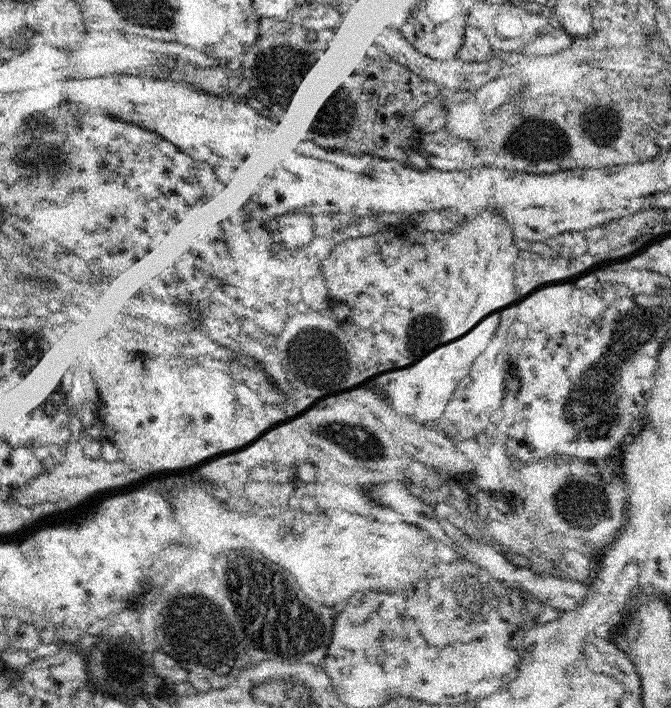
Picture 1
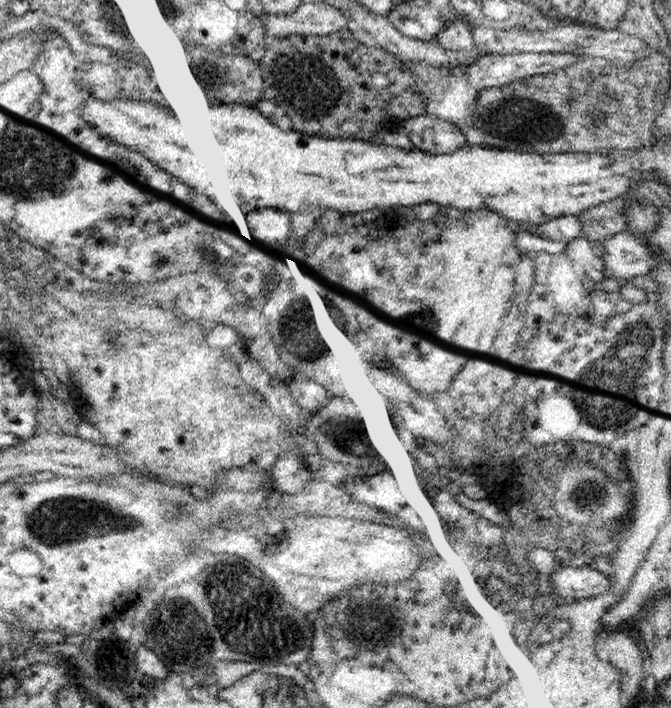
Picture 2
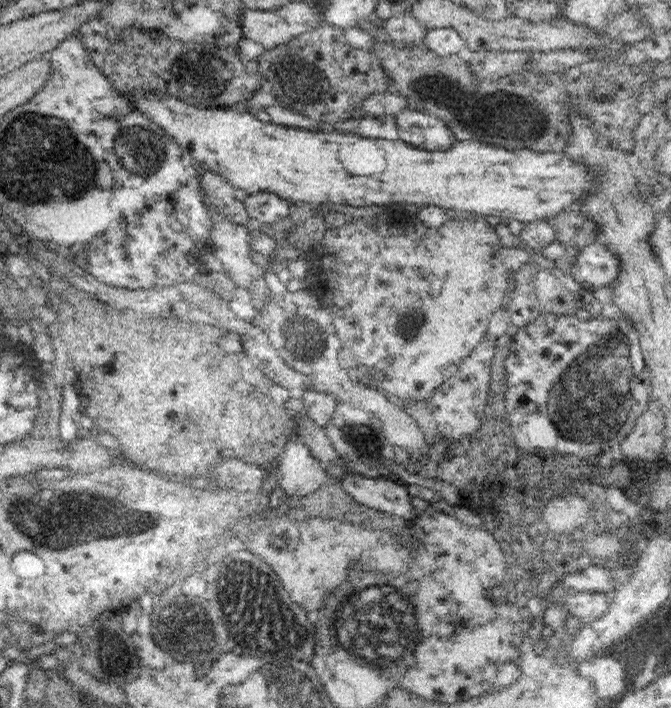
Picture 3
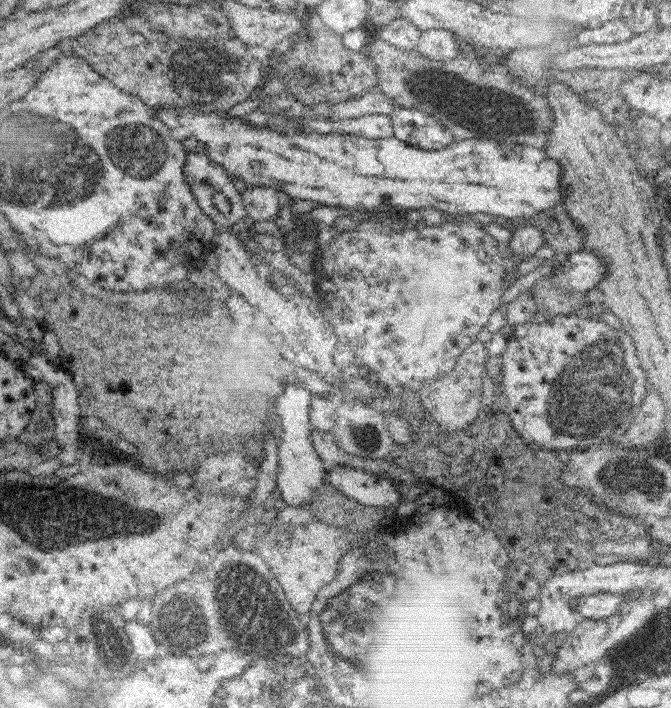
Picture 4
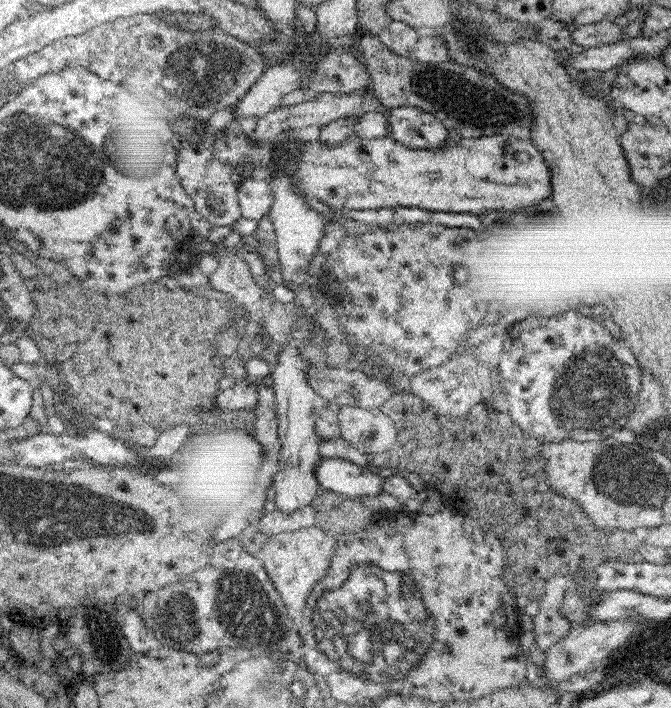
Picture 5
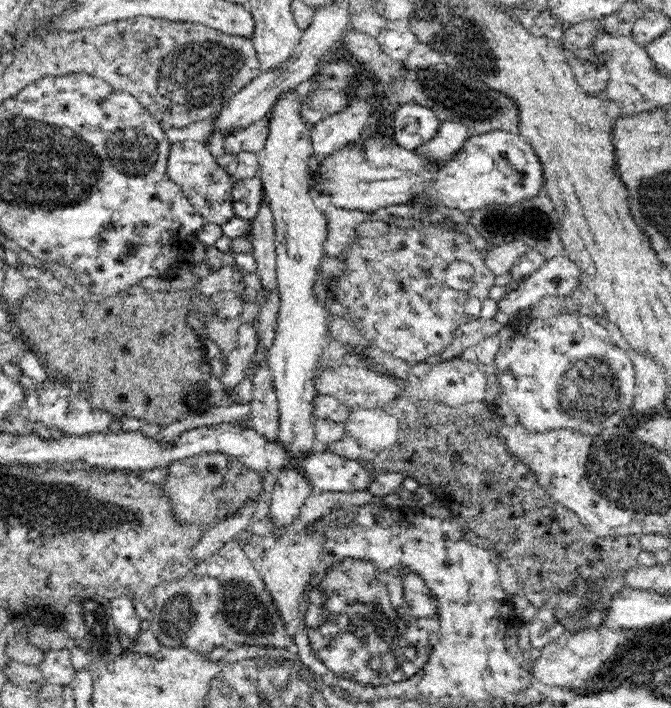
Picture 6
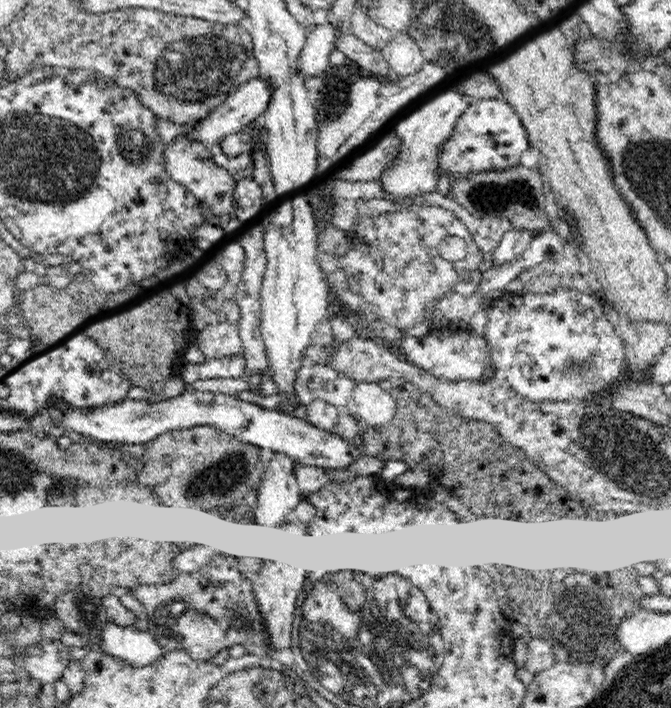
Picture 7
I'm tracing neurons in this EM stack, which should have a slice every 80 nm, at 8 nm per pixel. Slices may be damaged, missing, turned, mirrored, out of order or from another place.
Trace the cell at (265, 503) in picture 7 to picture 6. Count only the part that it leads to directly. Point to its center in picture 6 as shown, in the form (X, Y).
(300, 229)

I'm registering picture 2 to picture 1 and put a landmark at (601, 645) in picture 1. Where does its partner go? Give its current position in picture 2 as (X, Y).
(610, 629)

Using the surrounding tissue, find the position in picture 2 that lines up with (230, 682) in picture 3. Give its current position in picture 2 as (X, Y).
(218, 685)

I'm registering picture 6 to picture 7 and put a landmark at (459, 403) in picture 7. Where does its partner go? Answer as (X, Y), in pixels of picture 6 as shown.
(464, 423)

